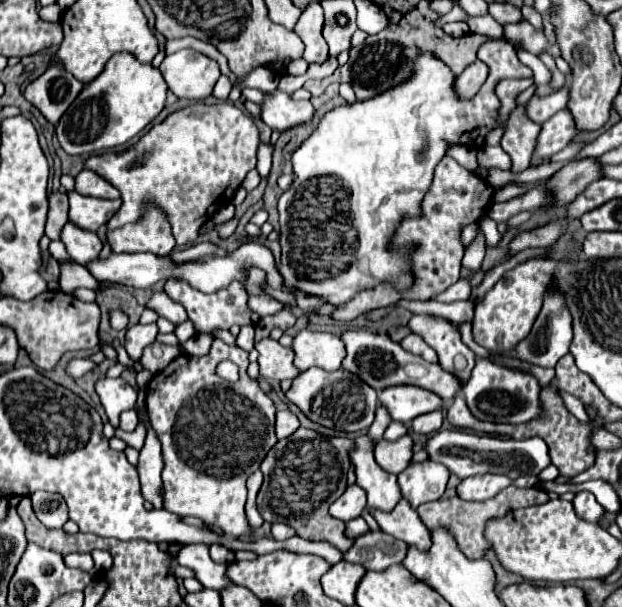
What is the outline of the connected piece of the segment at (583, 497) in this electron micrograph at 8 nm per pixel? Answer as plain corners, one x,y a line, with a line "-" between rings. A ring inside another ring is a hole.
578,492
574,498
574,508
576,514
588,522
598,522
600,516
604,514
604,508
596,502
592,492

